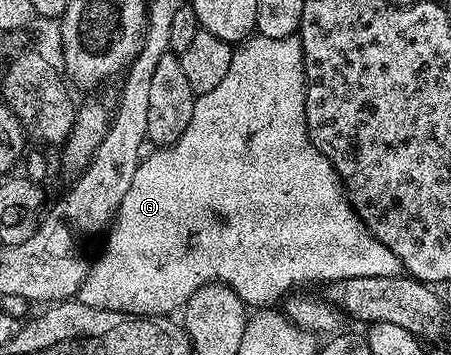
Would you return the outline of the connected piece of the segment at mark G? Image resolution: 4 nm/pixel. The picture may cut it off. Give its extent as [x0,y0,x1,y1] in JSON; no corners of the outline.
[77,35,403,315]

